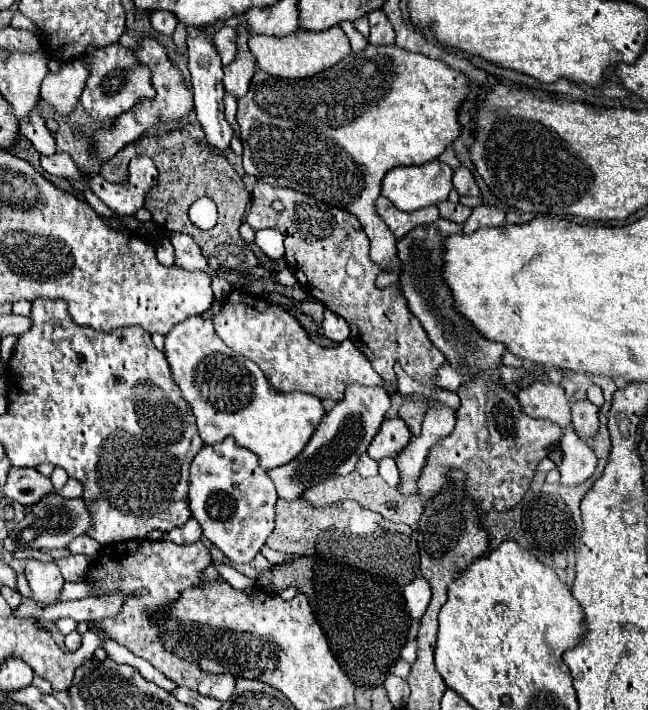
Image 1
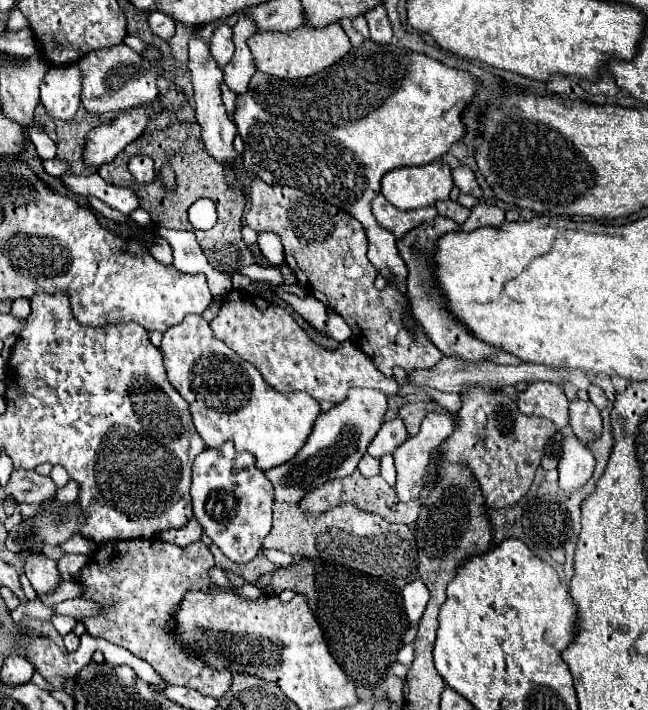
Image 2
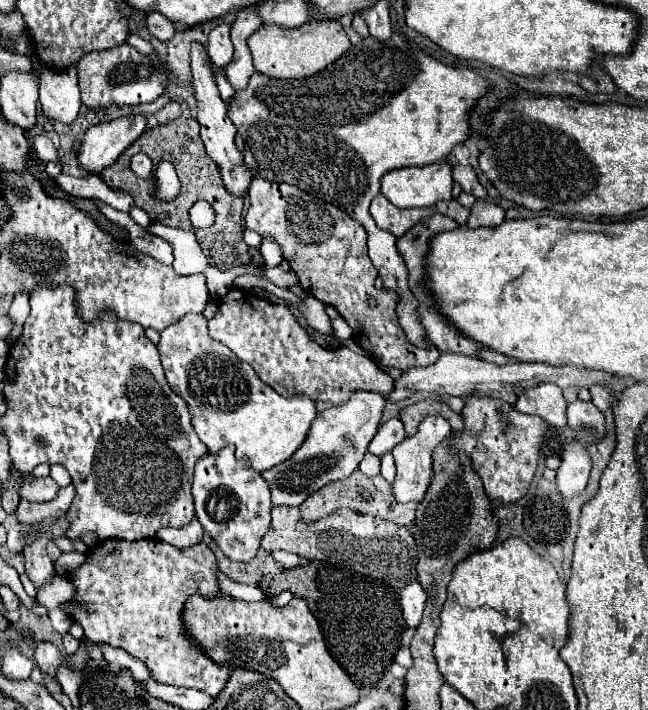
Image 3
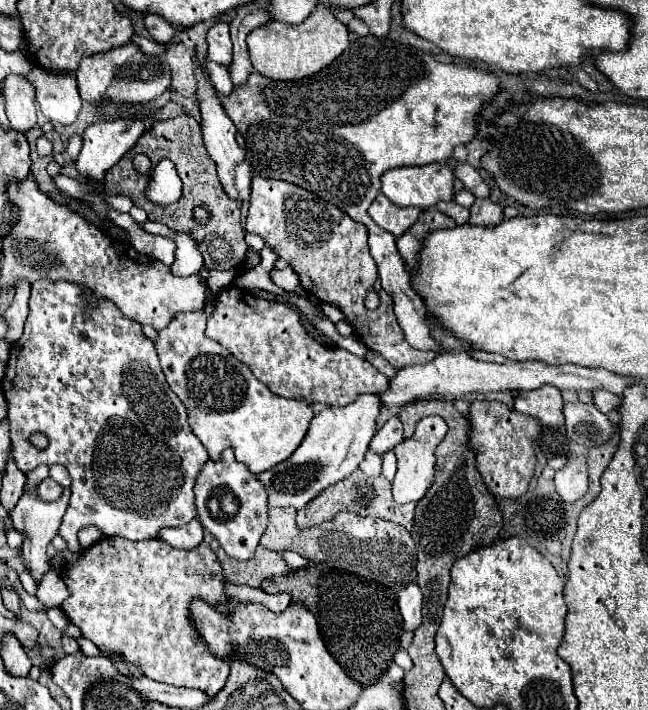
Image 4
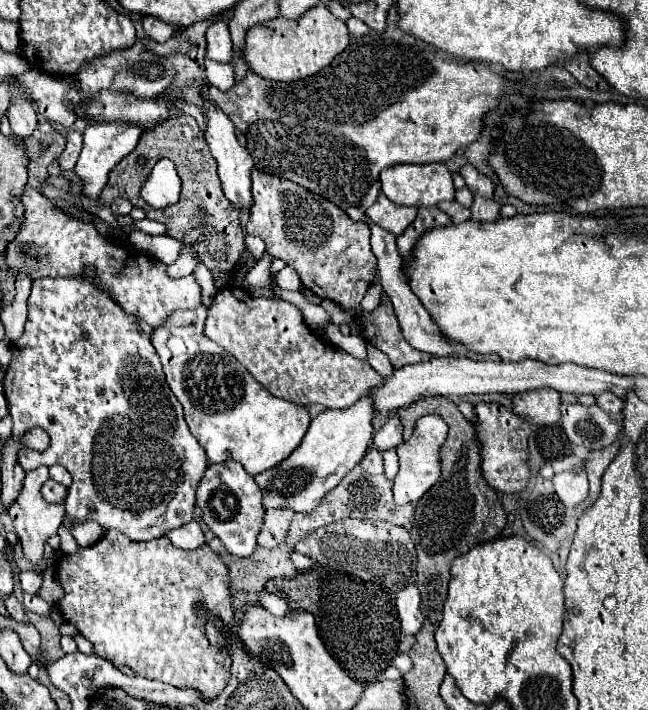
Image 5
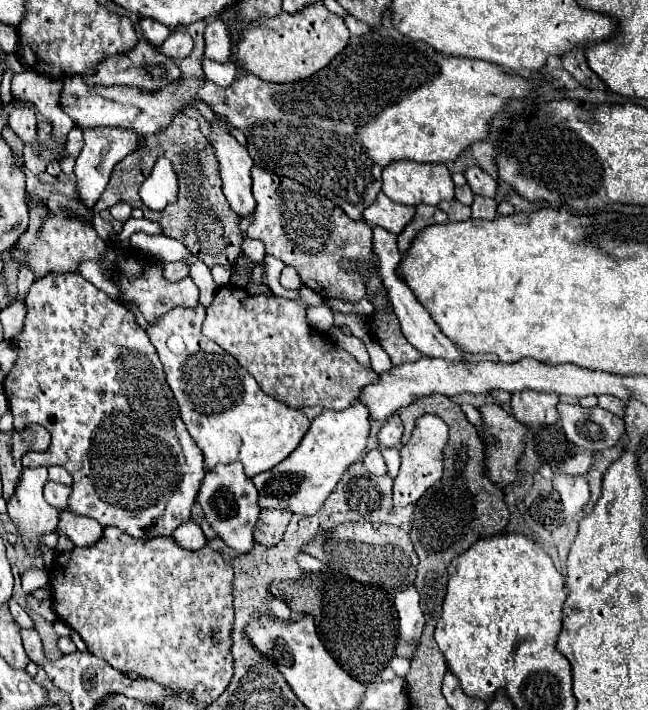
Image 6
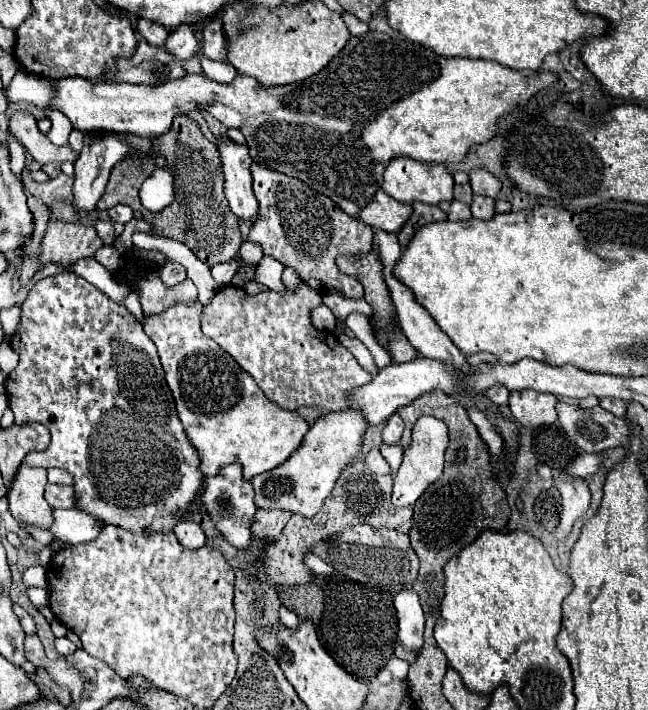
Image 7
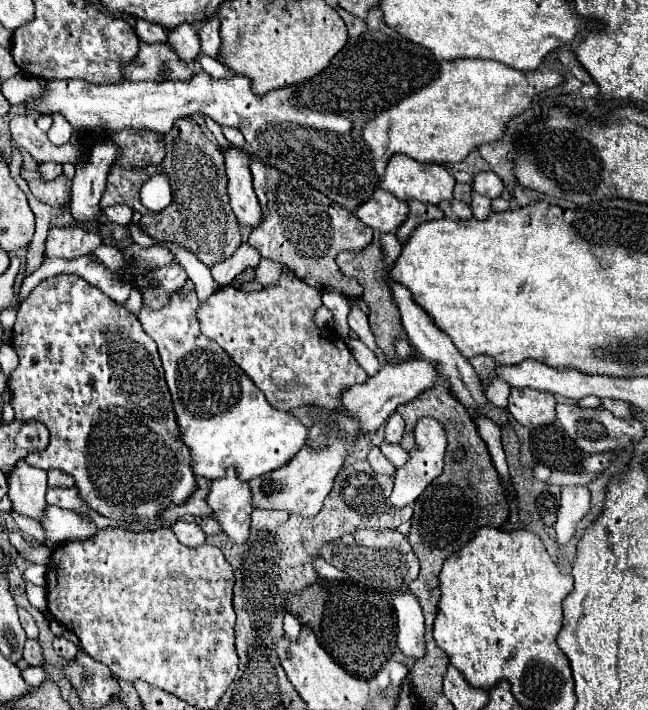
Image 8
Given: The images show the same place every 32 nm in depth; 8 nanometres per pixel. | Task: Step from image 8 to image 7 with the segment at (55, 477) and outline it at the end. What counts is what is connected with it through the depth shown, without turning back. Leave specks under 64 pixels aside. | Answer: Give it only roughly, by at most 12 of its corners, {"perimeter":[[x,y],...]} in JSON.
{"perimeter":[[60,468],[48,470],[50,484],[70,486],[74,480]]}

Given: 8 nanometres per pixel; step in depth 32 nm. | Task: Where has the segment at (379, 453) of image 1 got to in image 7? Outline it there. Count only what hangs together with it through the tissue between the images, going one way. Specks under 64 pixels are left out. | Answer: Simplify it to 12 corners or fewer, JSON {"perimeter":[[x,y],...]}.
{"perimeter":[[398,414],[390,416],[382,440],[400,444],[404,422]]}

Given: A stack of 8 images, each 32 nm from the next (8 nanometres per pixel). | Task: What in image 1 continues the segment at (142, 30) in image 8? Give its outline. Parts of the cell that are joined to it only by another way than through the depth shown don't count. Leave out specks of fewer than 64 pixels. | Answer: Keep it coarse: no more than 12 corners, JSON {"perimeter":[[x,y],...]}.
{"perimeter":[[156,10],[150,14],[150,24],[158,34],[172,36],[176,18]]}

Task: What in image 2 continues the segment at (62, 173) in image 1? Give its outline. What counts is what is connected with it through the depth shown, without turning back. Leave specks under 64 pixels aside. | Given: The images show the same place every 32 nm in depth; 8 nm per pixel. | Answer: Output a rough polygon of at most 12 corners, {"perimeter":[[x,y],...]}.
{"perimeter":[[46,160],[44,170],[50,176],[62,176],[68,172],[68,164],[62,160]]}

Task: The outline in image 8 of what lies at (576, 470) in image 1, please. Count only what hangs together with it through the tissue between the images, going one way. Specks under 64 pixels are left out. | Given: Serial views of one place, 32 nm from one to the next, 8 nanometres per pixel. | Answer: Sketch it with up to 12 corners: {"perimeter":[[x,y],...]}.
{"perimeter":[[562,486],[556,534],[568,544],[590,512],[586,486]]}

